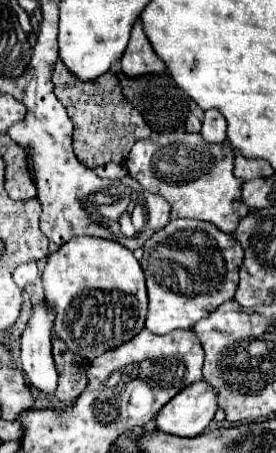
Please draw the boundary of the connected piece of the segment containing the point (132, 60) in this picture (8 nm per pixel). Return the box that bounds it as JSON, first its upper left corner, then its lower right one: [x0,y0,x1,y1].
[120,20,166,78]

